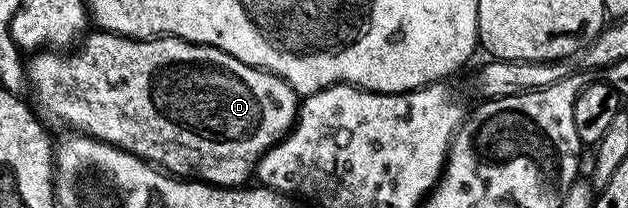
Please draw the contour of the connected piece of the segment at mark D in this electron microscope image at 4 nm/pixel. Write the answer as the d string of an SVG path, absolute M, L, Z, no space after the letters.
M91 30L82 37L81 43L70 54L60 54L55 50L39 50L32 56L35 57L32 60L30 57L25 64L27 83L30 91L35 91L36 101L34 100L34 103L37 108L37 103L39 103L38 111L48 121L51 119L59 124L68 124L71 127L68 129L84 136L92 136L95 140L112 144L114 148L120 148L129 154L139 156L148 164L153 164L156 168L176 178L198 178L202 183L214 184L217 188L237 188L246 185L250 181L247 179L252 179L254 170L259 165L259 159L291 131L292 126L295 125L295 118L299 115L300 97L277 74L266 72L264 68L249 66L241 62L241 58L233 58L233 54L225 54L225 50L217 50L217 46L194 44L188 40L182 40L180 36L132 38L118 36L116 32Z

